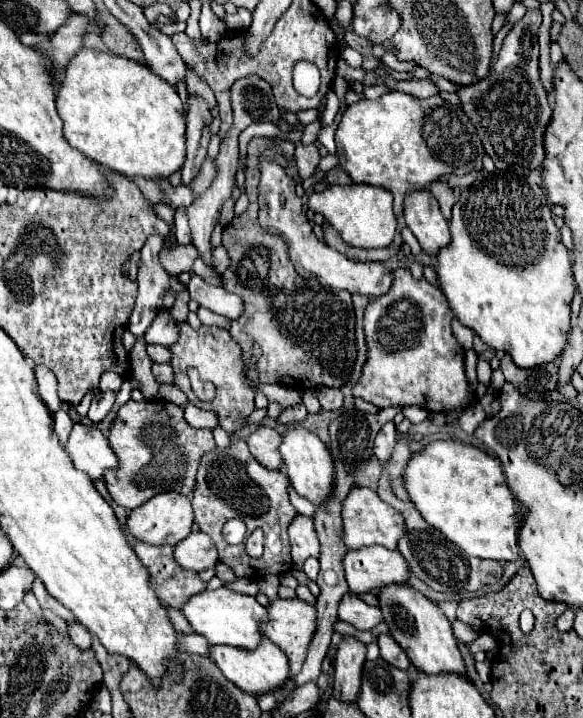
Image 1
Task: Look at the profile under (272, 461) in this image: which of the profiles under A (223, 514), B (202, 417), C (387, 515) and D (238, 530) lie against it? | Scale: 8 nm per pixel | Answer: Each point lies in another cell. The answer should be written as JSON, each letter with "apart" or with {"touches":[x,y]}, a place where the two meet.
{"A":{"touches":[258,461]},"B":"apart","C":"apart","D":"apart"}

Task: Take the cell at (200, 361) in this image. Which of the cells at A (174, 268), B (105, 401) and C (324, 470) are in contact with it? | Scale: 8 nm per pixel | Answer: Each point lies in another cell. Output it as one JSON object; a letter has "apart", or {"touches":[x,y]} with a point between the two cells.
{"A":"apart","B":"apart","C":"apart"}

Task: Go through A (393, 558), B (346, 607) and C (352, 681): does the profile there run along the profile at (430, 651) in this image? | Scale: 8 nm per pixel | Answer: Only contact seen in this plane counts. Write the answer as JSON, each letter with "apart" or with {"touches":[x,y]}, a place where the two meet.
{"A":{"touches":[391,583]},"B":{"touches":[380,612]},"C":"apart"}

